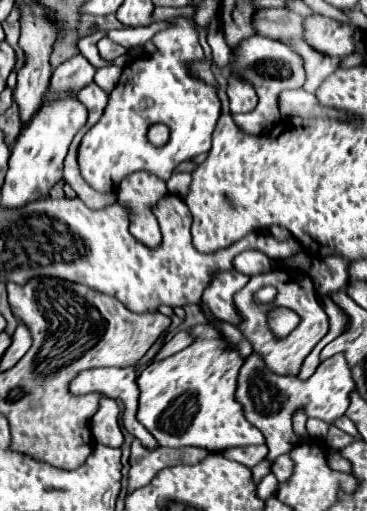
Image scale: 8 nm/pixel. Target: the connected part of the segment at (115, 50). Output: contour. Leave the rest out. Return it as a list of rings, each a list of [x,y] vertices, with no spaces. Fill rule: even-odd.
[[[102,38],[102,40],[98,42],[98,50],[100,50],[100,56],[102,56],[104,60],[114,60],[114,58],[124,56],[124,54],[128,52],[128,50],[122,48],[120,44],[114,44],[110,38]]]

